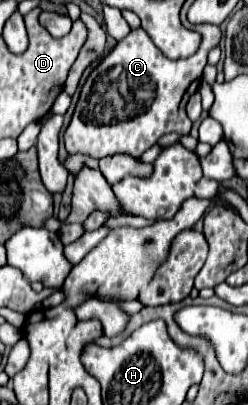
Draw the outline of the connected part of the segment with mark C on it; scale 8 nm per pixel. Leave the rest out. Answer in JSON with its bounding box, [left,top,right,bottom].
[64,25,222,159]

